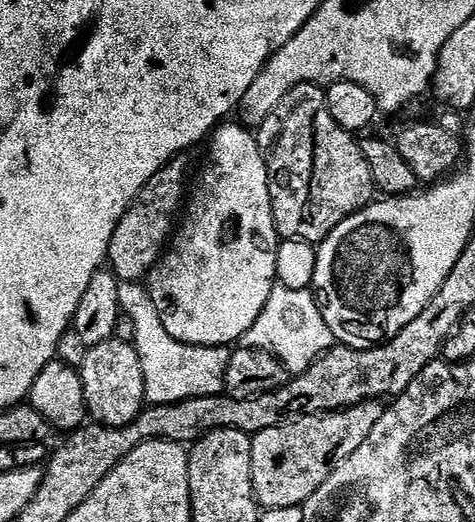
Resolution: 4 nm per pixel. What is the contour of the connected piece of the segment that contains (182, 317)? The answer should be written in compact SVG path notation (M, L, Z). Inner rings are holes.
M237 121L222 122L220 126L212 132L211 138L207 143L207 148L209 147L209 164L201 171L201 184L199 184L194 191L192 188L191 194L188 196L187 202L183 207L183 218L180 220L179 226L175 231L177 251L172 251L172 249L166 250L147 276L149 301L157 311L157 319L161 323L161 328L165 330L176 343L188 343L190 347L224 347L226 345L233 345L233 343L236 344L244 334L255 325L256 318L262 313L264 305L267 303L268 298L271 297L273 288L277 283L277 252L275 248L279 243L279 236L277 233L277 226L273 220L273 210L271 209L271 203L269 201L267 163L263 155L257 152L257 147L253 144L253 139L248 134L252 135Z

